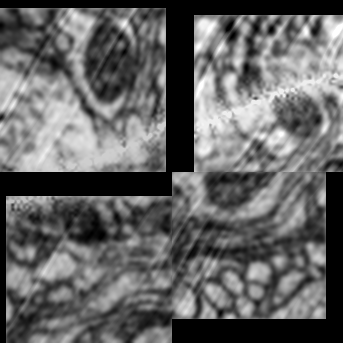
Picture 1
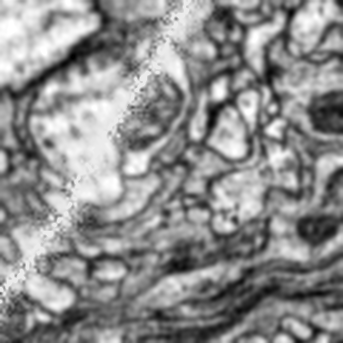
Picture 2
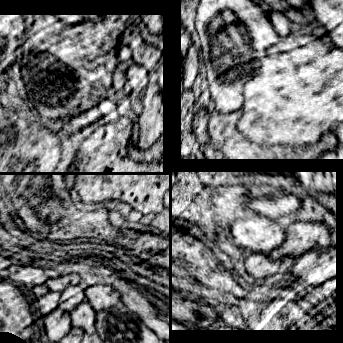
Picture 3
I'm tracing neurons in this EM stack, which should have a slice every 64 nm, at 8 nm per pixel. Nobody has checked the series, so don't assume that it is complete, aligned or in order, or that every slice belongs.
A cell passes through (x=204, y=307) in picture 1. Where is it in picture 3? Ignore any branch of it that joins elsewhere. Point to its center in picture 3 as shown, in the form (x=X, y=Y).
(x=83, y=317)

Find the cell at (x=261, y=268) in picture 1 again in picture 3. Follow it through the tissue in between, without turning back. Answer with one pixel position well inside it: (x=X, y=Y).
(x=26, y=276)

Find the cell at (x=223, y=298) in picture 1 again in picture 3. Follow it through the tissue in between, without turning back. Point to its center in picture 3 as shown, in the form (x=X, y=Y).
(x=74, y=295)

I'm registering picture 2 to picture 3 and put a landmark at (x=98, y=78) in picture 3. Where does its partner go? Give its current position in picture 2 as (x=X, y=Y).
(x=291, y=103)

